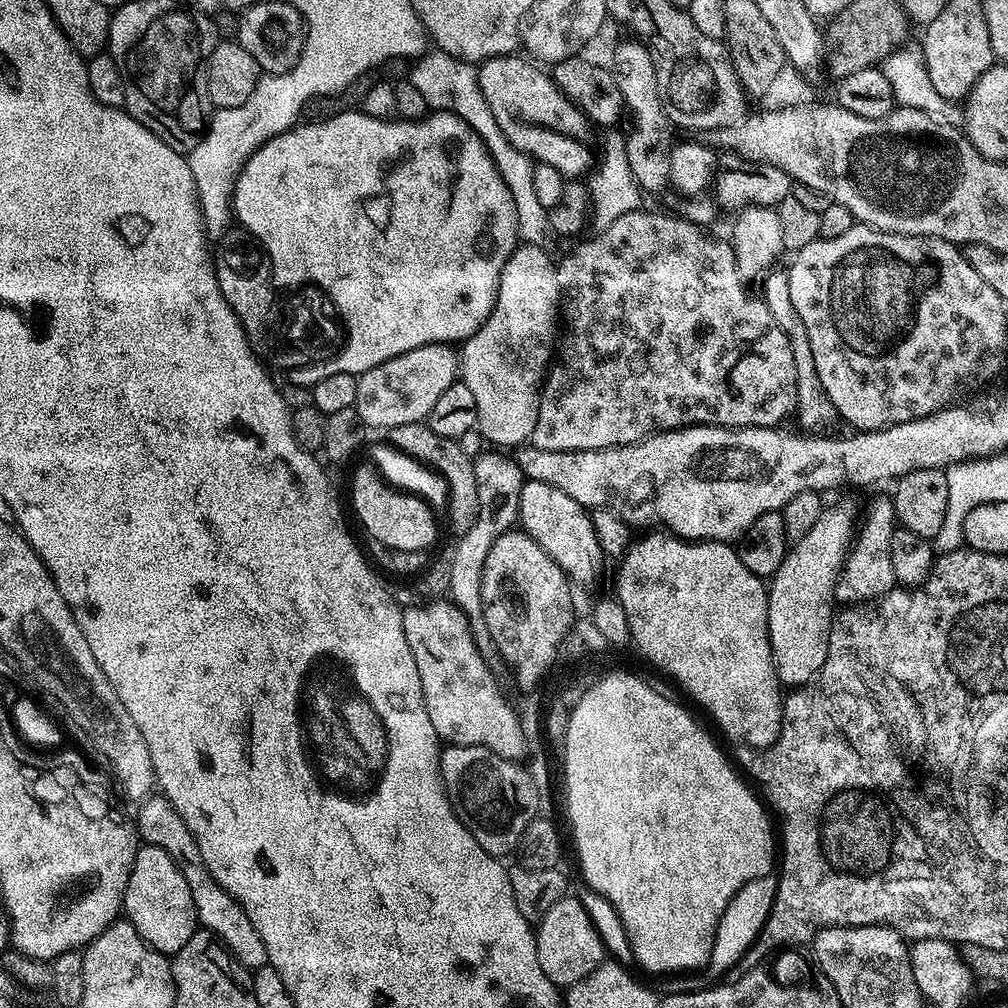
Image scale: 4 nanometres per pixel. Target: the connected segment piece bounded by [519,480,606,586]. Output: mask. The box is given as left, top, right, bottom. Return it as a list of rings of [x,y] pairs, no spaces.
[[[525,480],[520,495],[520,519],[523,531],[550,554],[550,558],[568,575],[573,585],[592,584],[600,576],[606,557],[598,546],[591,515],[570,494],[562,494],[546,482]]]

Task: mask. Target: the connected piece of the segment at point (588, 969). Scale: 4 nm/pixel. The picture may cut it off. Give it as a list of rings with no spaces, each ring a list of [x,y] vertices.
[[[566,894],[541,918],[536,933],[536,953],[542,974],[561,990],[567,990],[586,978],[595,968],[605,963],[606,951],[598,930],[590,915],[583,909],[582,902],[575,895]]]

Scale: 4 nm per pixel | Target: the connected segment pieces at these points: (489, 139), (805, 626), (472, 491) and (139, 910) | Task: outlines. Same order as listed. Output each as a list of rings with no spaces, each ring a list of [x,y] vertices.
[[[428,50],[411,65],[410,79],[414,86],[425,96],[429,109],[437,112],[453,112],[458,118],[465,120],[477,134],[492,155],[496,169],[502,174],[516,207],[516,226],[521,241],[530,246],[545,250],[551,249],[554,233],[550,226],[548,209],[538,202],[534,191],[534,176],[532,174],[533,159],[514,147],[502,134],[502,126],[490,114],[490,106],[486,106],[486,98],[482,98],[482,90],[478,82],[478,68],[475,63],[459,60],[448,52]]]
[[[825,507],[824,512],[810,526],[803,538],[791,545],[782,566],[778,566],[775,576],[767,585],[768,590],[768,641],[772,647],[772,656],[776,659],[776,677],[784,686],[804,686],[816,679],[820,667],[826,662],[828,649],[828,632],[832,629],[834,619],[834,601],[836,600],[836,583],[844,568],[844,560],[854,543],[854,520],[848,508]]]
[[[406,422],[406,426],[394,426],[383,429],[383,439],[400,452],[419,460],[428,468],[435,470],[444,477],[448,485],[446,513],[452,519],[452,528],[456,534],[463,534],[474,526],[478,518],[478,486],[472,469],[473,461],[459,447],[455,440],[442,438],[442,434],[434,434],[427,422]]]
[[[153,844],[137,847],[124,891],[122,912],[149,946],[165,954],[182,950],[198,930],[194,898],[190,898],[190,886],[186,886],[182,870],[166,850]]]

